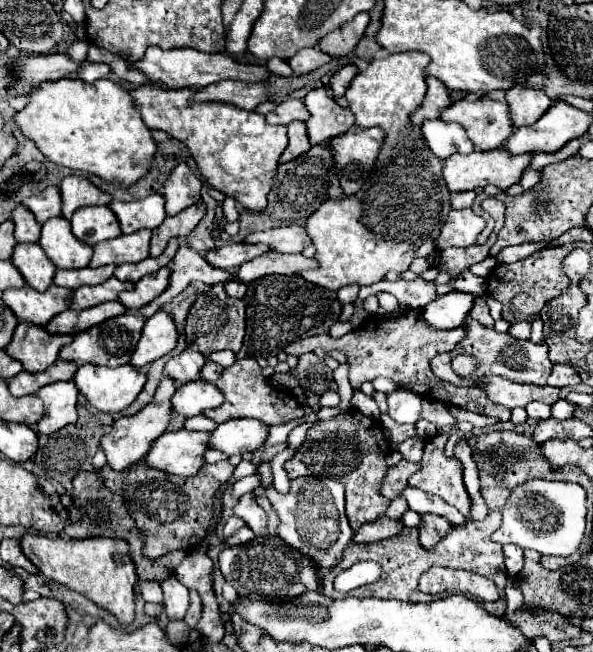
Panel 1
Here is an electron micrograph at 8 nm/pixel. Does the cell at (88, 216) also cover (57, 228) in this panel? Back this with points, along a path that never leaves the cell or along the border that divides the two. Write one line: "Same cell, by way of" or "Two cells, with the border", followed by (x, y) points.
Two cells, with the border (70, 220), (73, 235), (77, 237), (77, 239), (83, 241), (83, 243), (87, 243), (87, 245), (92, 246)

